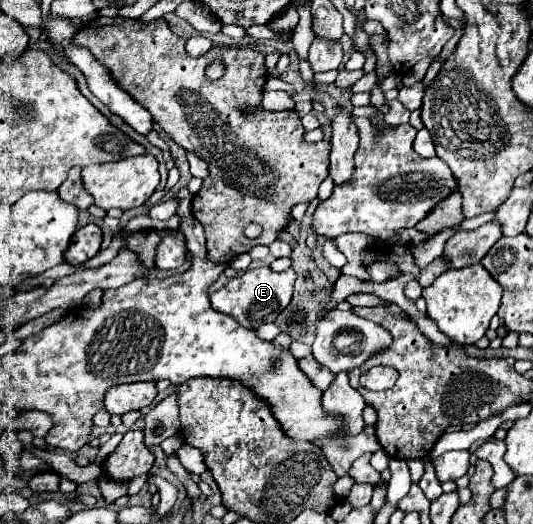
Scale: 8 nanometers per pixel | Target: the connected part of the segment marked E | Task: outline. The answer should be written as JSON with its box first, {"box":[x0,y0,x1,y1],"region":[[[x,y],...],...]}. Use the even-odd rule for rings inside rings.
{"box":[209,267,297,329],"region":[[[271,267],[247,269],[241,277],[233,277],[223,289],[209,295],[211,307],[219,313],[231,315],[237,323],[241,323],[247,329],[257,329],[263,323],[273,323],[277,315],[289,305],[295,277],[297,275],[293,269],[287,269],[283,273],[275,273]]]}

